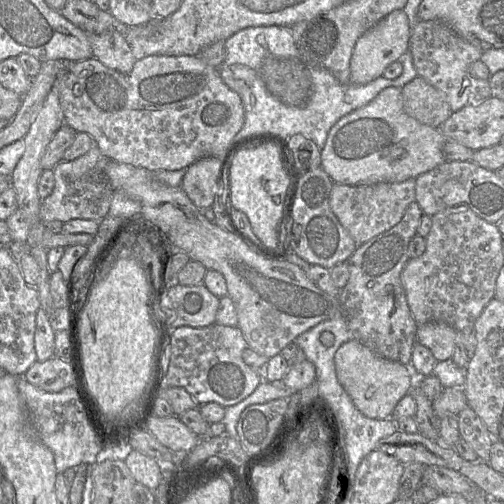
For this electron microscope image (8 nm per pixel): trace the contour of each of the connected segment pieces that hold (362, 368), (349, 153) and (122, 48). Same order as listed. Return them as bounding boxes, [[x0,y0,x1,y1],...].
[[334,339,410,418],[321,87,446,184],[87,31,137,73]]

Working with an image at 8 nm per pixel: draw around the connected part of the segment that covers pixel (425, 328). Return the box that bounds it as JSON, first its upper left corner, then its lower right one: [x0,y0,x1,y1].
[416,322,457,362]

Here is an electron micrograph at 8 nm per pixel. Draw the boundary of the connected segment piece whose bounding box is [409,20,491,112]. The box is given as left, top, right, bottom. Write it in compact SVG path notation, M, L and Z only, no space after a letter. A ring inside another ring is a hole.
M419 21L411 30L409 51L418 76L444 95L452 112L470 104L479 104L491 96L489 80L474 78L468 73L470 64L480 60L483 51L461 38L445 23Z

